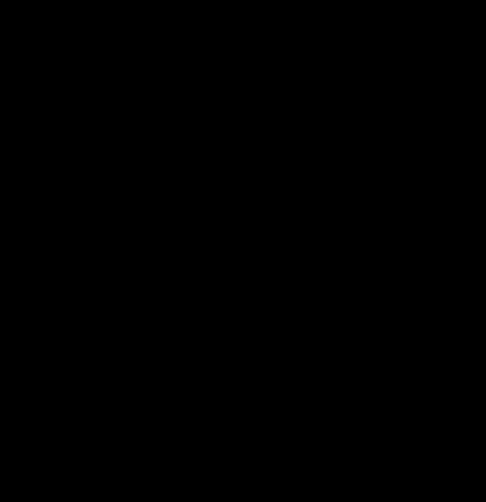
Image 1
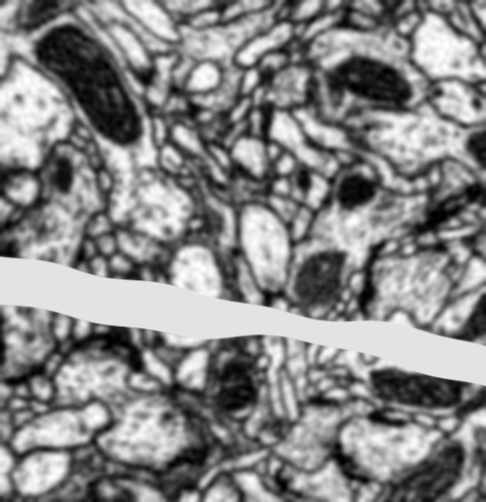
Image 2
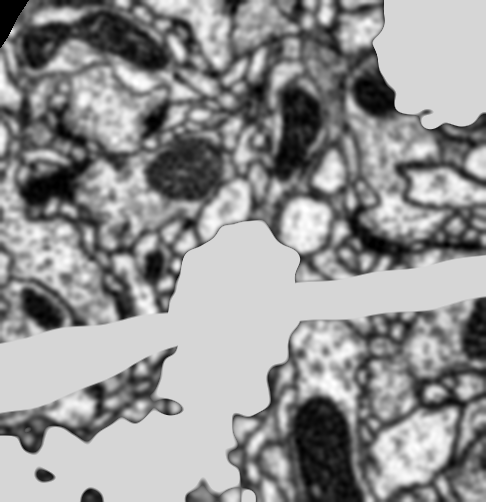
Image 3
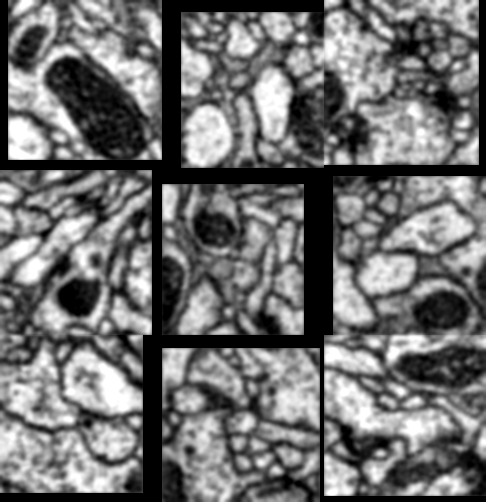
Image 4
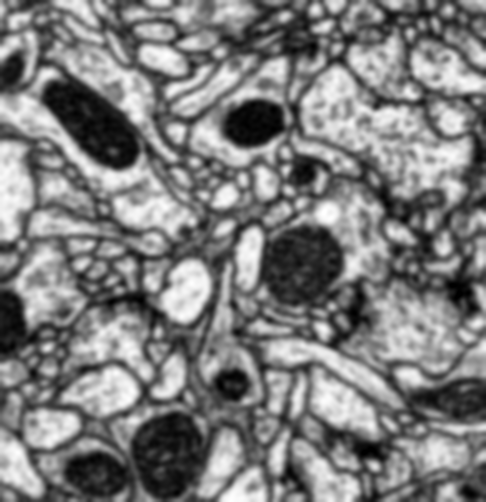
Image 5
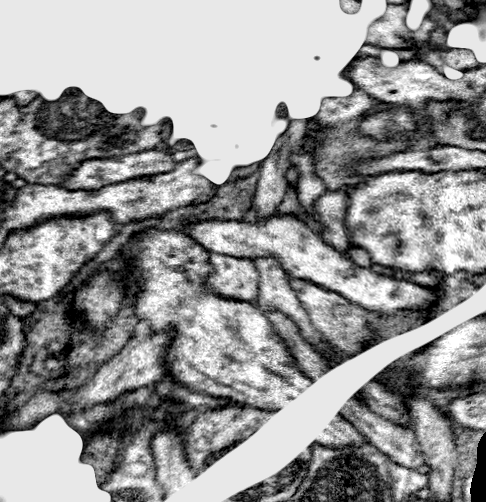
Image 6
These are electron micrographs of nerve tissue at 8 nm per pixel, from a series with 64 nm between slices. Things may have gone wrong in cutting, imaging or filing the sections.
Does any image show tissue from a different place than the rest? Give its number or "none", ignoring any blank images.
6

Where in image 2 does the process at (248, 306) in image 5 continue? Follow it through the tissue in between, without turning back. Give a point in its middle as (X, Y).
(252, 297)

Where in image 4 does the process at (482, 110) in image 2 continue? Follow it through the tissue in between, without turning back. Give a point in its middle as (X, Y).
(111, 439)

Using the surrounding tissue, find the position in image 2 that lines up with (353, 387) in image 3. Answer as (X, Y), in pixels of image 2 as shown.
(110, 168)

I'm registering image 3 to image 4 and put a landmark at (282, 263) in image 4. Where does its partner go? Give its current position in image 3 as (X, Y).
(255, 42)

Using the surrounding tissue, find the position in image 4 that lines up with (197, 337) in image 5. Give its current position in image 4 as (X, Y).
(183, 188)

